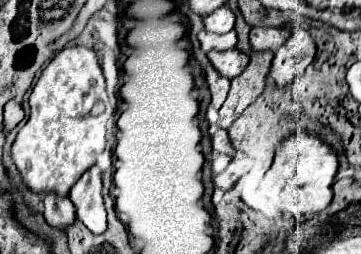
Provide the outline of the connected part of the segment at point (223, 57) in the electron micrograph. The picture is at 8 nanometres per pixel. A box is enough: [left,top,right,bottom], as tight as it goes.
[207,48,249,78]

